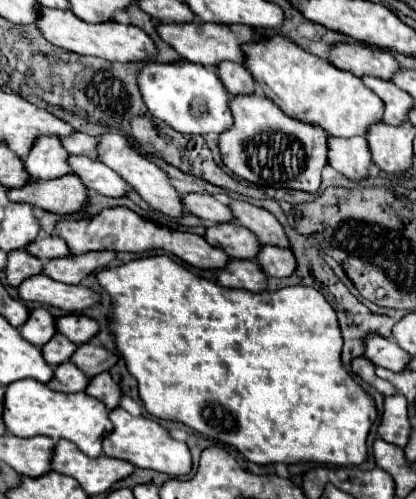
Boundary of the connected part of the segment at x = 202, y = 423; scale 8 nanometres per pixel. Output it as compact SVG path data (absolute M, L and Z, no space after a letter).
M167 255L103 269L97 273L97 281L113 297L111 331L153 417L183 423L205 437L233 445L257 465L317 463L345 467L361 465L367 459L367 435L377 421L375 401L341 365L339 323L317 289L299 285L275 293L263 291L263 295L225 289L197 277Z

